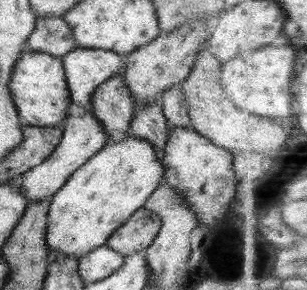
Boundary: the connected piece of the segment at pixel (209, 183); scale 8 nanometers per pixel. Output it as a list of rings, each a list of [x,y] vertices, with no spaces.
[[[160,102],[143,104],[134,111],[128,136],[148,140],[164,166],[164,184],[182,192],[184,201],[196,214],[199,224],[208,228],[217,226],[227,213],[236,193],[236,174],[232,167],[232,154],[226,148],[213,144],[191,126],[168,128]]]

